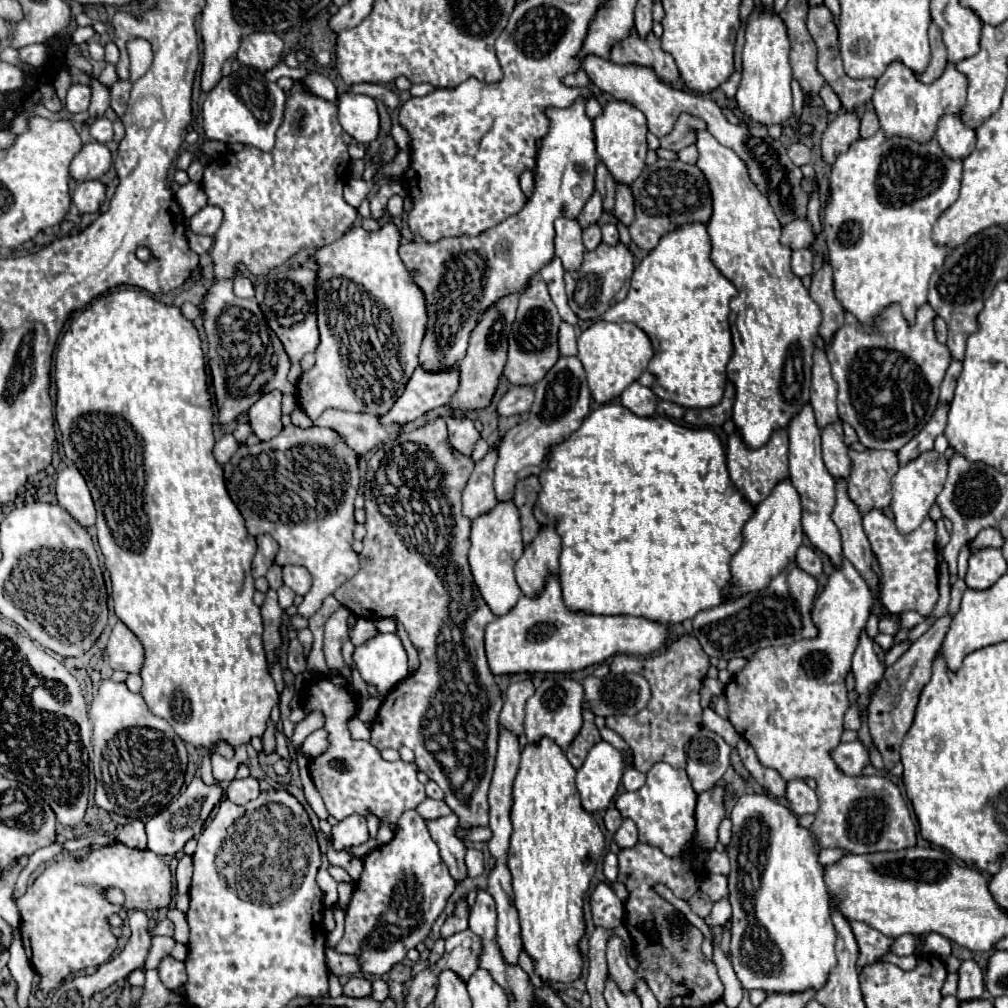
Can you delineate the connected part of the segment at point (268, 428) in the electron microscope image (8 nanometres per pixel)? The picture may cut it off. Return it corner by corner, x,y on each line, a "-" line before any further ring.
271,391
263,395
255,405
249,409
249,425
253,427
255,435
261,441
275,437
281,425
281,391

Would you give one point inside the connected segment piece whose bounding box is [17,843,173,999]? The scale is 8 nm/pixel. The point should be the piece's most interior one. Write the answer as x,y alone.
66,919

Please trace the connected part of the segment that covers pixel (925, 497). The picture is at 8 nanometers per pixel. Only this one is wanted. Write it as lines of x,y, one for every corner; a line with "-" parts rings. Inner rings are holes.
935,449
921,453
919,457
911,459
909,463
901,465
901,469
893,475
893,501
891,501
891,509
893,509
893,517
895,523
899,525
901,533
911,533
915,531
921,521
927,517
931,505
935,503
939,491
943,489
943,483
947,479
947,459
945,455
937,453

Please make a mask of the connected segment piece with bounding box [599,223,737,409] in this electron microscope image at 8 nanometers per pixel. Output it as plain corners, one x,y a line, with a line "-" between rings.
685,223
679,225
675,231
665,233
659,245
653,251
649,251
649,255
635,269
627,299
615,303
613,307
609,307
607,313
603,313
603,317
599,317
613,323
629,321
647,333
655,349
655,357
647,367
647,371
655,377
655,383
651,387
653,393
659,399
673,401
687,409
711,407
721,401
727,381
725,367
733,353
727,317
729,317
729,301
737,295
737,289
727,277
719,273
719,269
715,269
713,261
709,259
709,251
711,245
707,241
707,229
703,223

